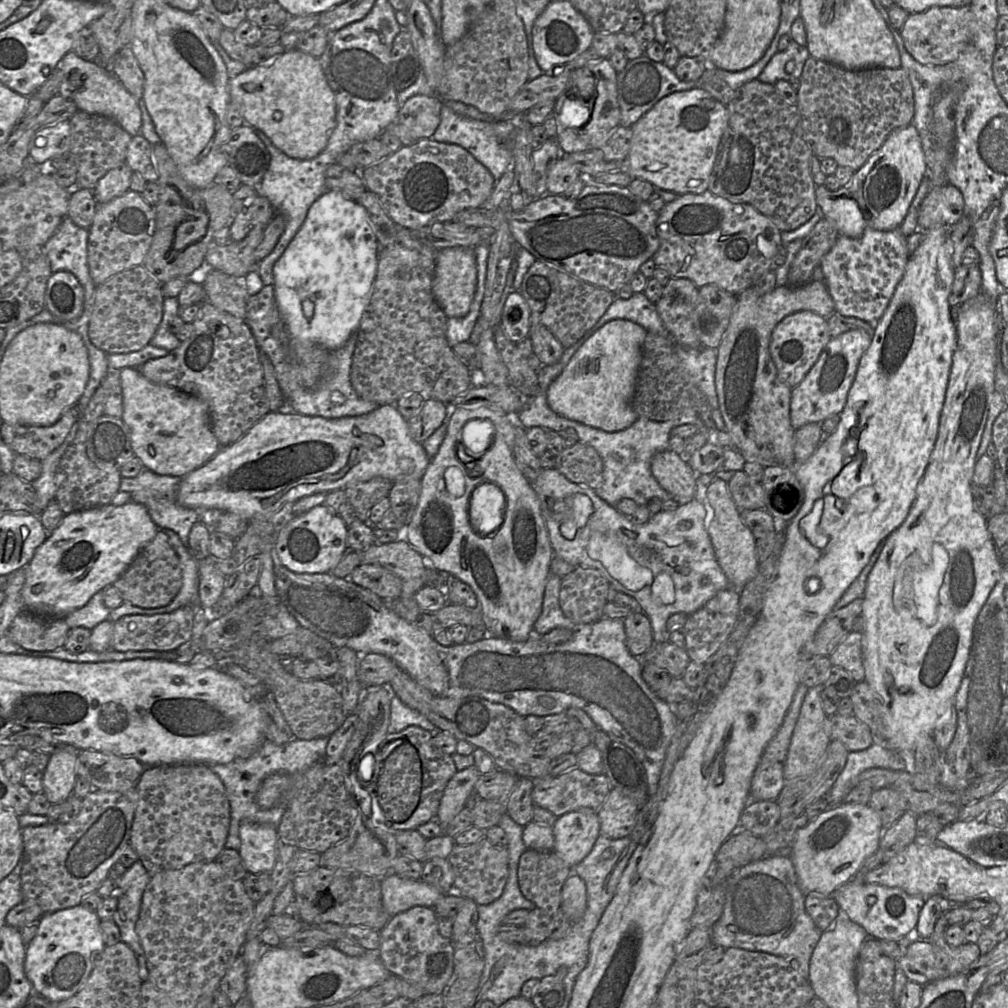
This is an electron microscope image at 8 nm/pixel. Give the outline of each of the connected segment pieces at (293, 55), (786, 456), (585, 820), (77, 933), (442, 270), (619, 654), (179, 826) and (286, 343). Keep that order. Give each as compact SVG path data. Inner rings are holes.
M299 50L247 67L231 78L230 100L239 105L244 124L262 131L276 148L295 159L311 159L321 153L337 124L335 96L319 58Z
M812 280L803 286L777 286L768 293L749 287L737 296L727 331L717 347L715 387L725 430L731 436L737 451L746 462L755 462L763 467L791 466L794 464L794 437L796 430L790 420L792 388L778 376L769 345L776 325L787 315L798 311L812 311L824 318L835 312L834 302L823 280Z
M586 808L567 812L553 826L554 851L573 868L593 849L600 835L597 811Z
M81 905L45 913L39 919L35 937L26 946L24 971L35 992L52 1001L77 993L86 983L98 955L106 946L95 911Z
M447 247L436 251L432 294L447 317L464 317L477 287L477 265L472 247Z
M281 565L275 575L275 589L278 600L301 626L337 648L348 647L359 655L380 653L390 657L413 680L435 695L449 698L476 696L508 706L523 717L565 713L570 707L584 710L598 728L635 752L646 771L650 798L658 790L666 752L680 720L674 713L672 704L659 698L644 681L642 662L629 652L626 645L624 620L604 616L591 623L575 623L564 615L559 604L561 579L551 573L547 579L542 611L534 624L534 636L516 642L486 635L474 643L463 642L450 646L439 644L426 629L399 616L388 606L386 600L371 590L331 572L296 573ZM557 627L572 632L567 642L550 644L541 639L543 634Z
M207 764L147 767L136 790L138 801L129 844L151 876L191 863L215 861L225 848L230 804L223 782Z
M256 270L248 272L245 280L249 294L246 301L245 322L255 338L259 351L265 353L271 360L284 399L294 413L336 419L361 416L379 406L375 402L360 398L350 380L356 334L333 351L328 351L311 342L297 341L286 329L276 304L273 286L266 285L262 288L263 281ZM259 289L261 290L257 293ZM298 364L302 364L304 379L301 381L298 377Z

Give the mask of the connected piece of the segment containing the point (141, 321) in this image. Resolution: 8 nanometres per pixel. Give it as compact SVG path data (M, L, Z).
M143 265L121 271L95 289L89 321L91 342L107 354L129 353L149 344L163 316L162 284Z

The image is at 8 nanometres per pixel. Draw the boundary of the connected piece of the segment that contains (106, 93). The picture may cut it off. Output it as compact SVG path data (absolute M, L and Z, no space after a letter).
M68 52L58 63L63 72L59 95L72 100L78 111L109 117L117 122L132 137L139 134L142 115L137 100L121 82L96 61L87 61L74 52Z

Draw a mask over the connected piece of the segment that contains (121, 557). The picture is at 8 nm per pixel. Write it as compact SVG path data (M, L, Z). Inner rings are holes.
M133 501L123 505L111 503L65 514L59 526L36 549L33 558L24 567L26 578L22 596L26 609L46 616L64 617L83 607L94 594L111 586L124 573L155 537L158 529L147 507Z

